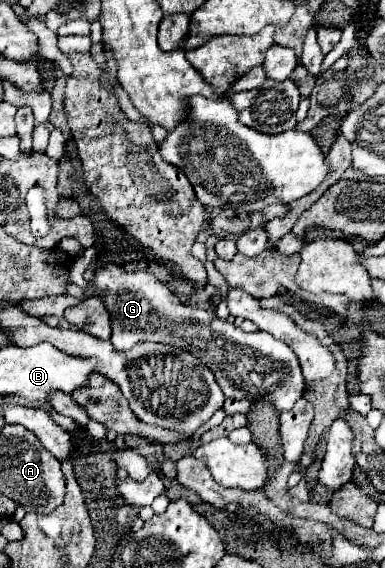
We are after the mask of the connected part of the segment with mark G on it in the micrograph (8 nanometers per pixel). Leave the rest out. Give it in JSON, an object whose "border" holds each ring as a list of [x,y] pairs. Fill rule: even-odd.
{"border":[[[103,263],[95,271],[95,275],[91,277],[89,283],[93,283],[97,289],[105,291],[105,295],[101,295],[101,299],[103,299],[105,309],[111,315],[111,343],[117,351],[129,351],[135,343],[141,343],[141,341],[153,341],[153,343],[181,347],[181,349],[189,351],[191,355],[197,355],[213,371],[225,397],[249,399],[251,403],[255,403],[257,399],[269,399],[269,403],[273,403],[279,411],[291,409],[295,405],[295,401],[303,395],[305,379],[301,375],[299,361],[297,361],[293,349],[289,349],[289,345],[281,343],[273,335],[263,333],[263,331],[245,333],[239,327],[227,323],[227,321],[221,321],[213,311],[183,305],[153,273],[147,273],[147,271],[129,271],[127,273],[117,263]]]}

